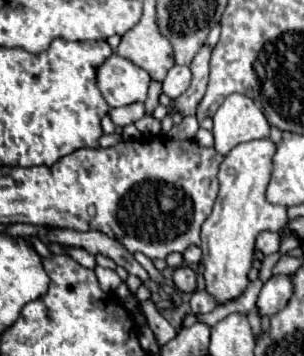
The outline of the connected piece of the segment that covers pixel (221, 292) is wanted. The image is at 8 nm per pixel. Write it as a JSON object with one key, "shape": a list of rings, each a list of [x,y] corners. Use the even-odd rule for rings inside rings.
{"shape":[[[251,140],[235,146],[235,150],[231,150],[219,166],[219,196],[211,216],[201,228],[205,286],[207,292],[219,300],[219,304],[237,298],[247,288],[247,272],[251,270],[257,234],[265,230],[279,232],[287,224],[287,208],[267,200],[273,154],[275,144],[271,140]]]}

